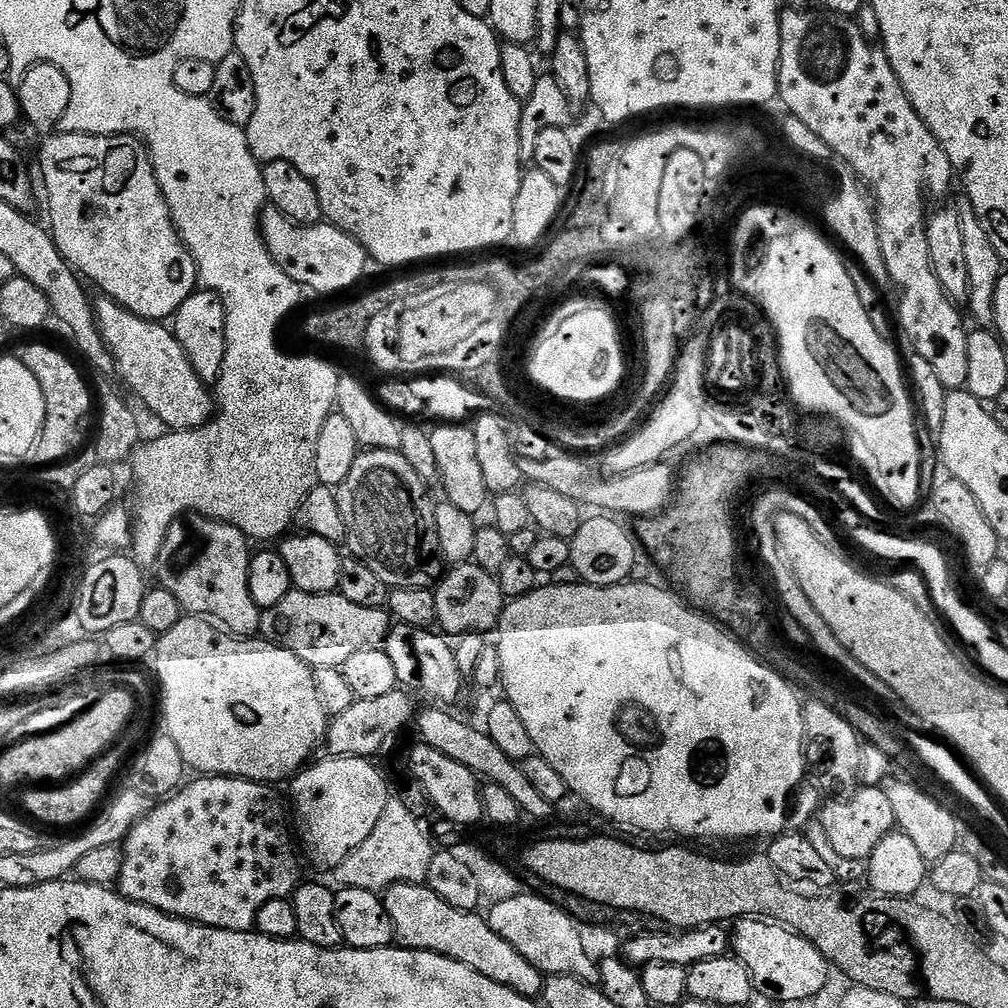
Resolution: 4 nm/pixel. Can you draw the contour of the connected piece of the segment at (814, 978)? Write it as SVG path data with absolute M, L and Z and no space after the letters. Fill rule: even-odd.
M755 916L735 921L730 932L730 948L735 959L747 966L753 989L768 1000L794 1006L802 998L818 994L828 981L828 959L806 938L782 924Z

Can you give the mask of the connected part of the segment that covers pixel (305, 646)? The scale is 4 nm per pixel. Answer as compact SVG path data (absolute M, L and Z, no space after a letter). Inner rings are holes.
M294 590L286 594L282 602L261 611L259 635L269 644L276 644L279 648L298 654L298 658L302 658L302 662L306 662L314 670L317 668L343 669L346 658L350 658L353 654L358 654L362 650L383 648L389 627L390 616L384 608L357 606L354 602L346 602L346 598L342 598L336 592L306 594Z

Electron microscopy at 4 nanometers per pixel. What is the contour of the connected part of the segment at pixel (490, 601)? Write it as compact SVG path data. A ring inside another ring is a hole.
M475 562L449 567L441 576L440 583L435 585L434 591L436 624L441 633L452 638L465 636L468 632L491 633L491 628L493 631L499 625L500 615L506 607L499 579L493 573L482 570Z

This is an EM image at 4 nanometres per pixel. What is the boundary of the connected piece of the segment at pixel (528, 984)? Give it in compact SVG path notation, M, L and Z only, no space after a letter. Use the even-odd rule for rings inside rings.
M427 883L422 884L392 884L384 889L382 899L386 906L386 914L390 914L390 922L394 922L395 943L402 948L412 948L415 952L436 952L439 956L450 958L454 962L462 962L470 966L478 974L490 978L490 982L498 982L510 990L514 990L519 996L536 998L544 991L545 975L539 972L534 965L526 962L506 938L498 938L494 930L490 930L487 919L479 911L463 912L454 910L450 902L442 902L434 890L430 890Z

